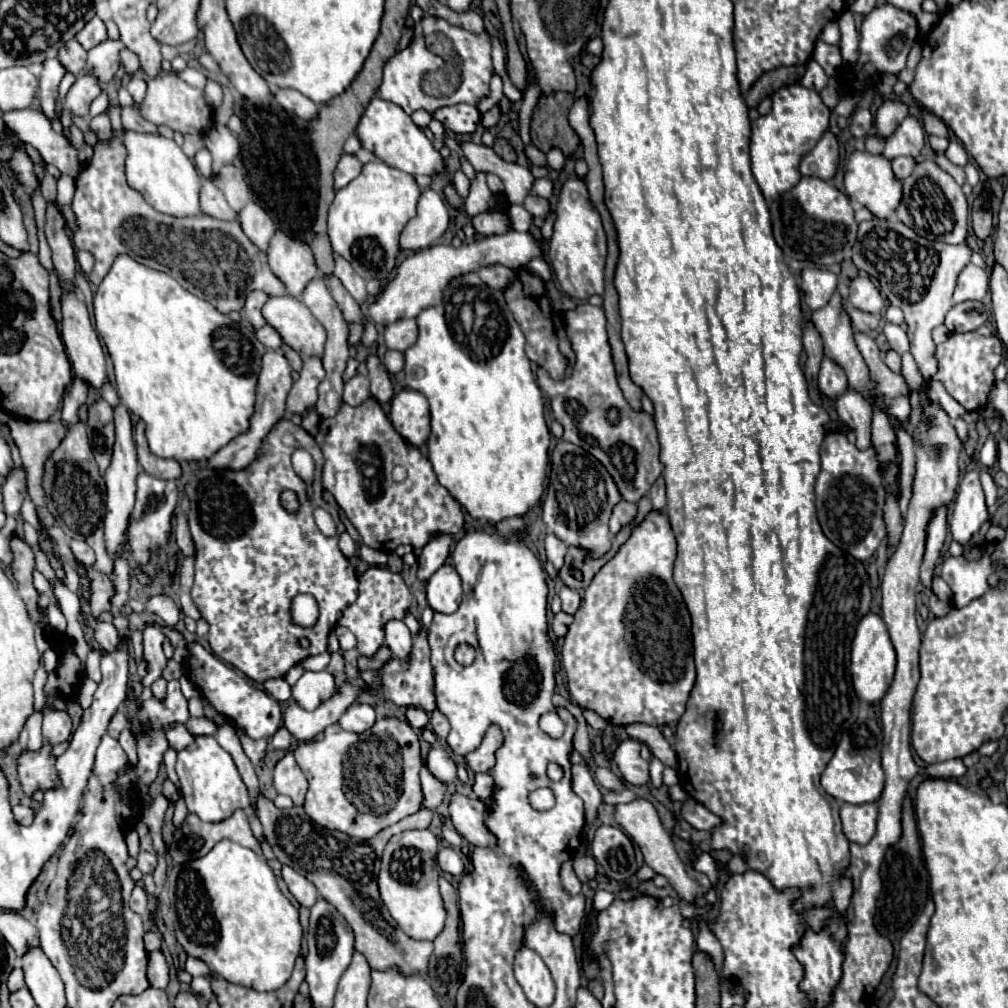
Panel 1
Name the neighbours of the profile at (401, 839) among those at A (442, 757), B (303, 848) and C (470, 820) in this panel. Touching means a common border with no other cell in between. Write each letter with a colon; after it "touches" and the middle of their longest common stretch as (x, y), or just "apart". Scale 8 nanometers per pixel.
A: apart
B: touches (379, 889)
C: apart

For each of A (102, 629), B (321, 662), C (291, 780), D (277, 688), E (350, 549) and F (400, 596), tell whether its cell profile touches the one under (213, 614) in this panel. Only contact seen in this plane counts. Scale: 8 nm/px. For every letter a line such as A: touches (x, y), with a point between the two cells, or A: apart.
A: apart
B: touches (312, 655)
C: apart
D: touches (272, 677)
E: touches (338, 546)
F: touches (351, 603)

